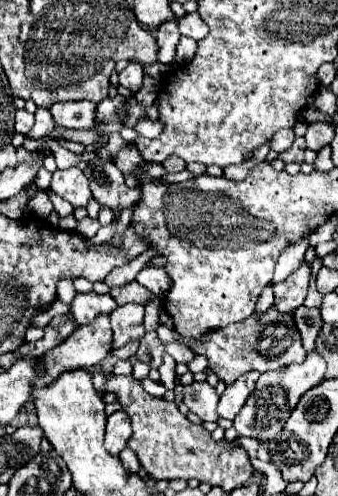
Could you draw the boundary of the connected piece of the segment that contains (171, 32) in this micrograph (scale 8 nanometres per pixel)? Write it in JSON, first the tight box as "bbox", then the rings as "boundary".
{"bbox":[156,17,180,65],"boundary":[[[172,17],[170,21],[164,21],[158,31],[156,31],[156,43],[158,43],[158,61],[164,65],[174,63],[176,59],[176,43],[180,41],[180,31],[178,31],[178,21]]]}

